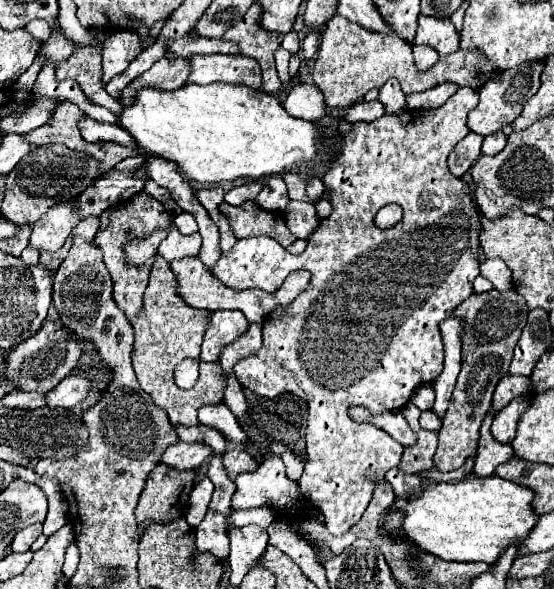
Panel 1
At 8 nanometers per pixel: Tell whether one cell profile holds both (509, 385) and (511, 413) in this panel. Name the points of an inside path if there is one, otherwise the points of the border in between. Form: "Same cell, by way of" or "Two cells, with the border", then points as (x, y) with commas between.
Two cells, with the border (498, 412), (502, 410), (502, 408), (505, 408), (512, 400), (514, 400), (514, 398), (519, 398), (520, 396), (523, 396), (527, 393), (530, 394)

